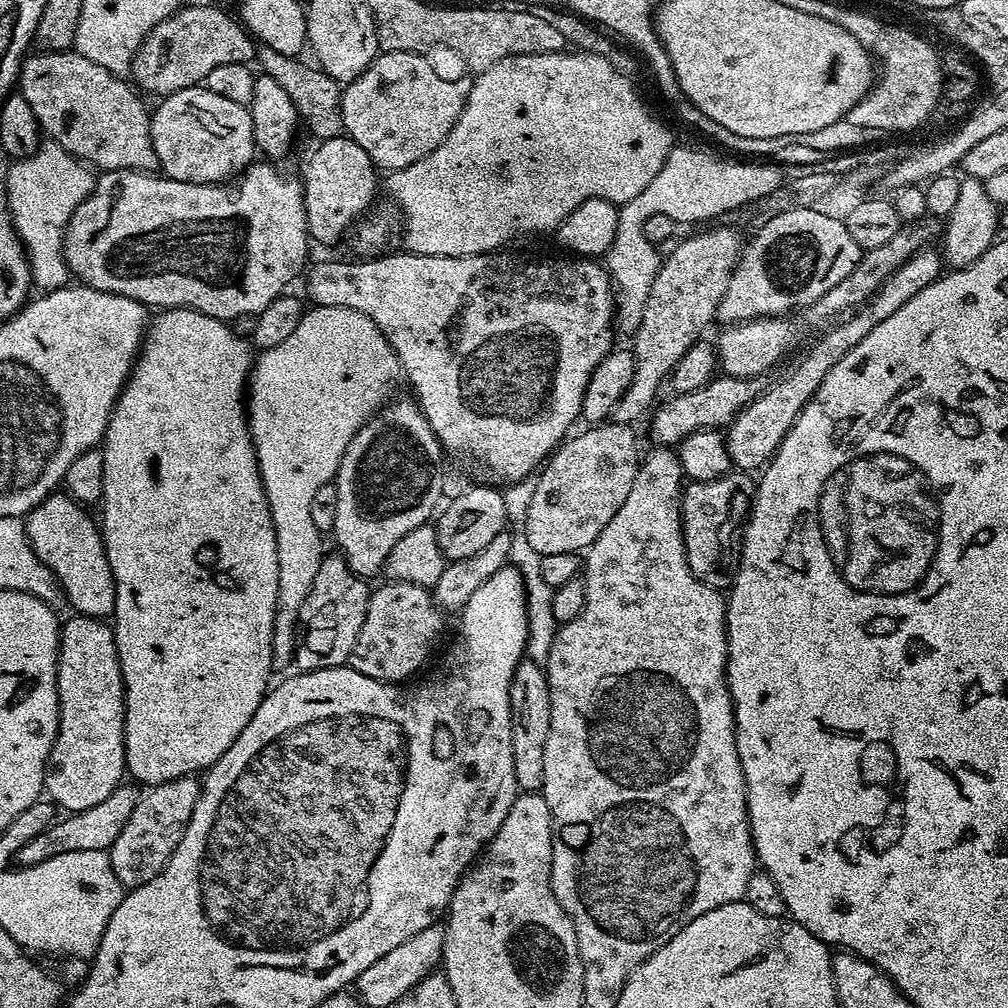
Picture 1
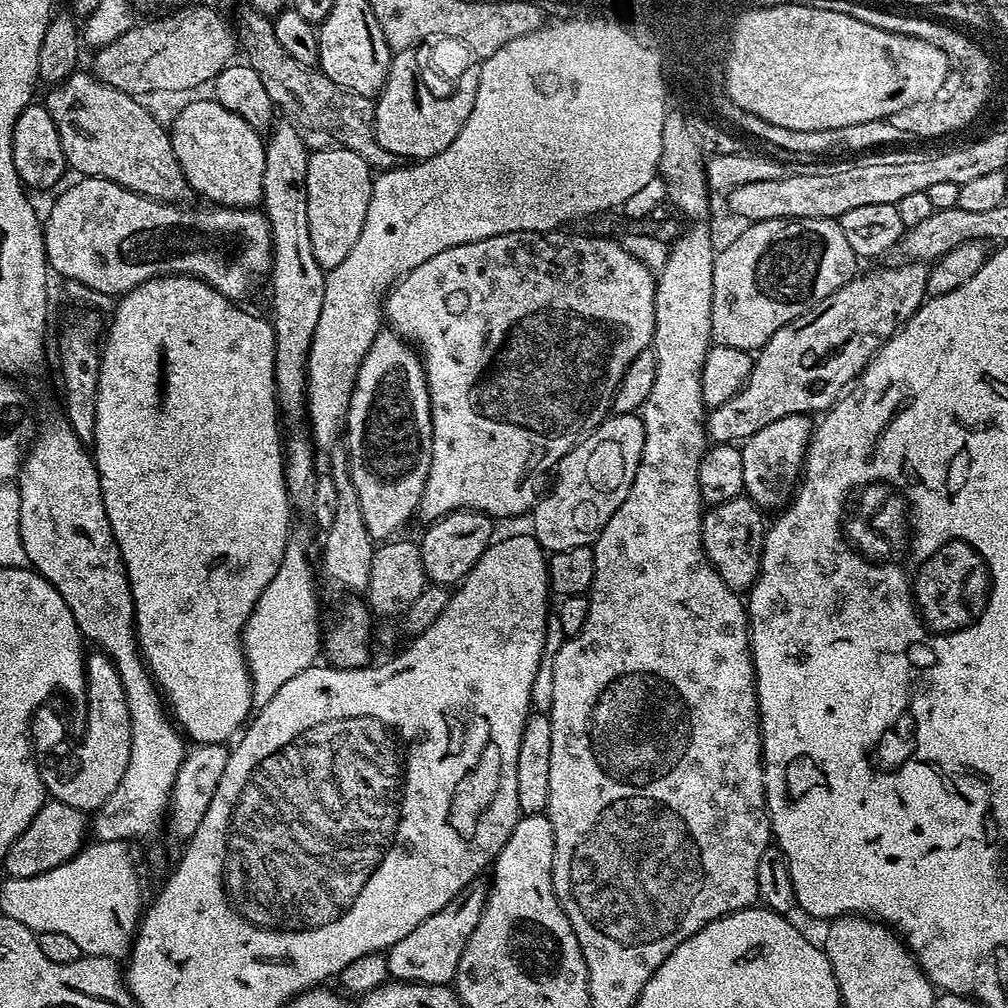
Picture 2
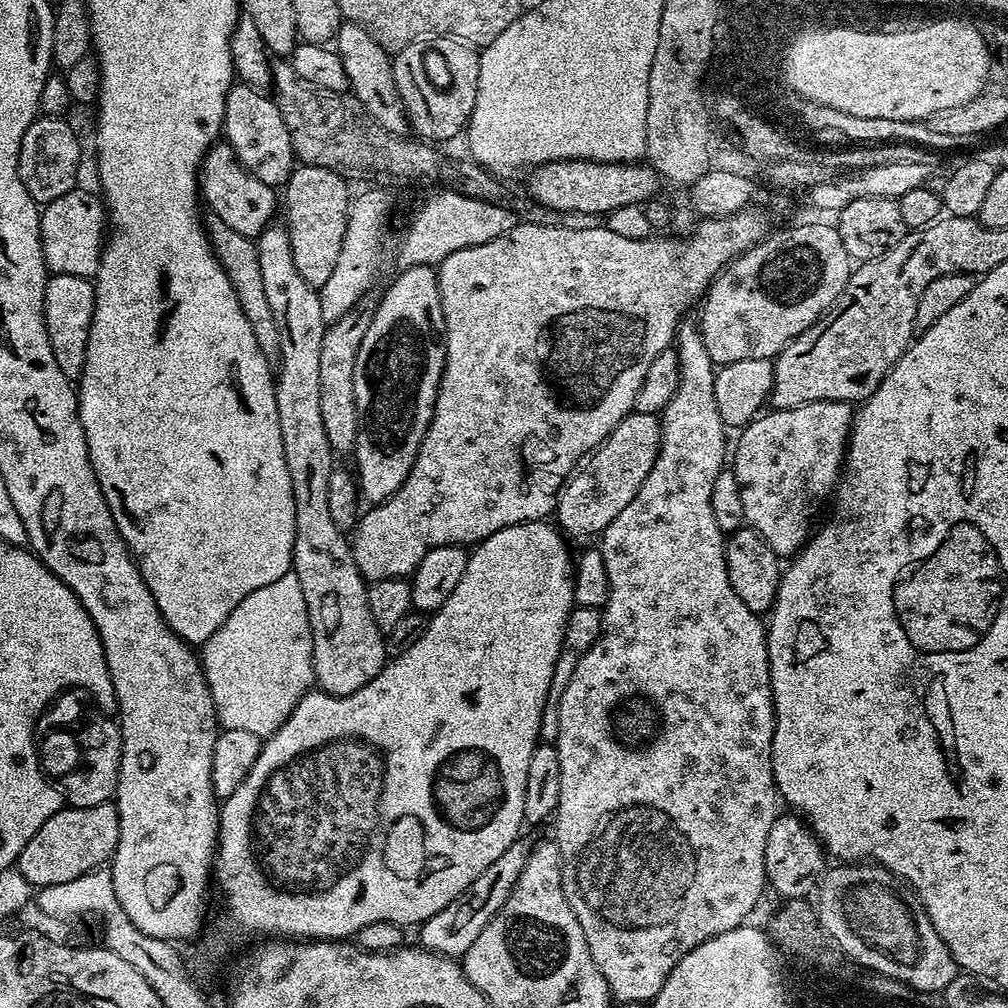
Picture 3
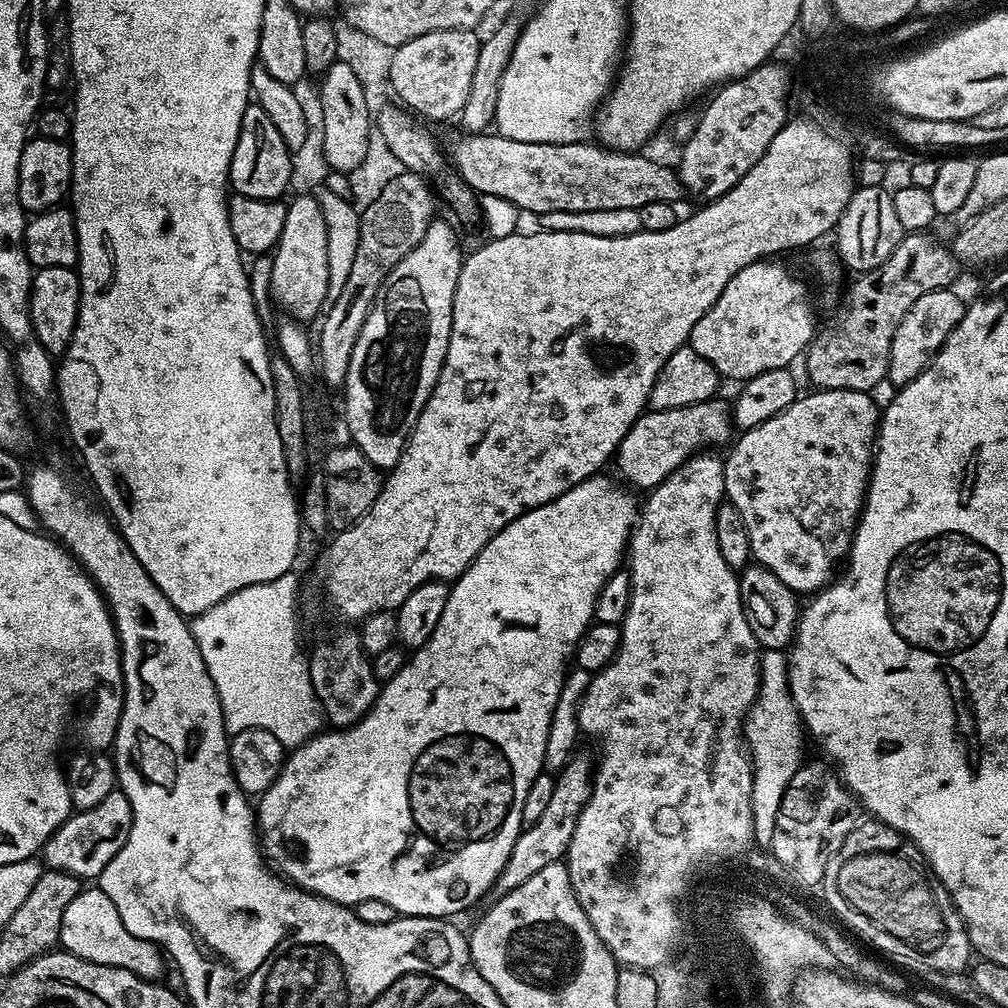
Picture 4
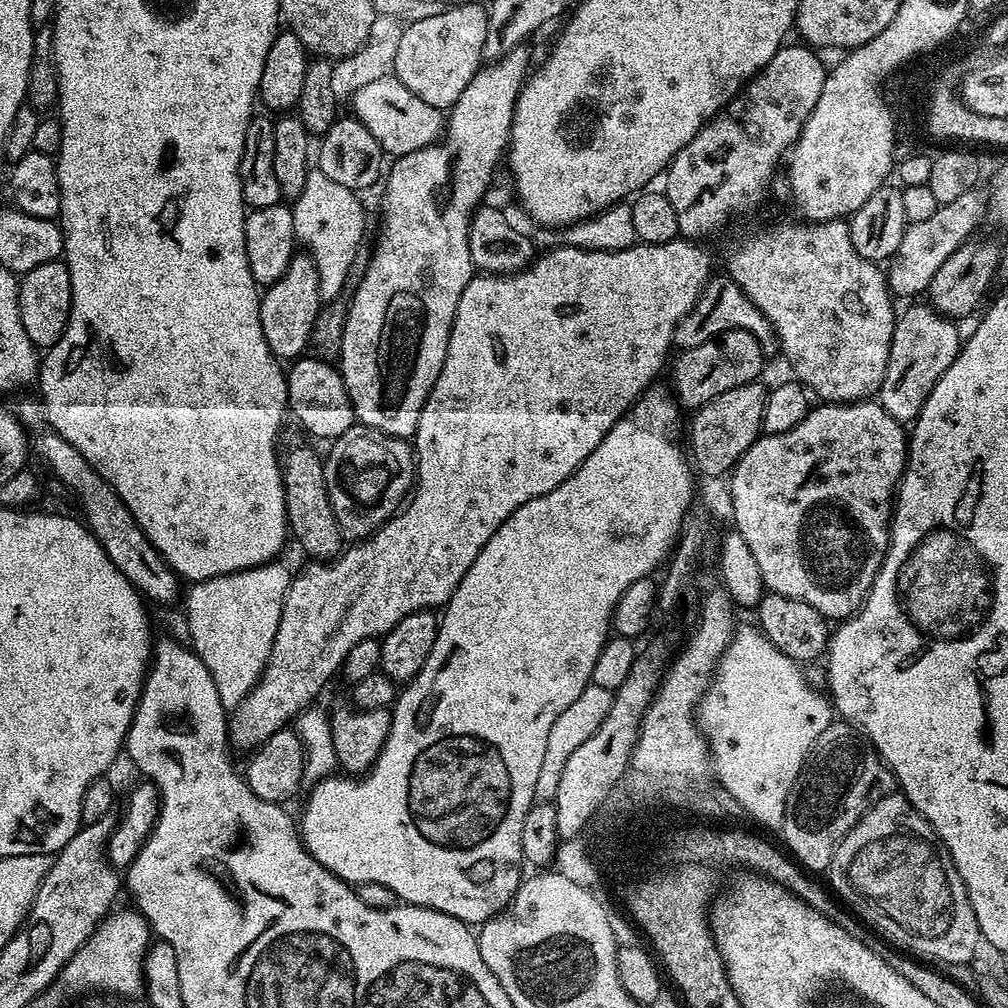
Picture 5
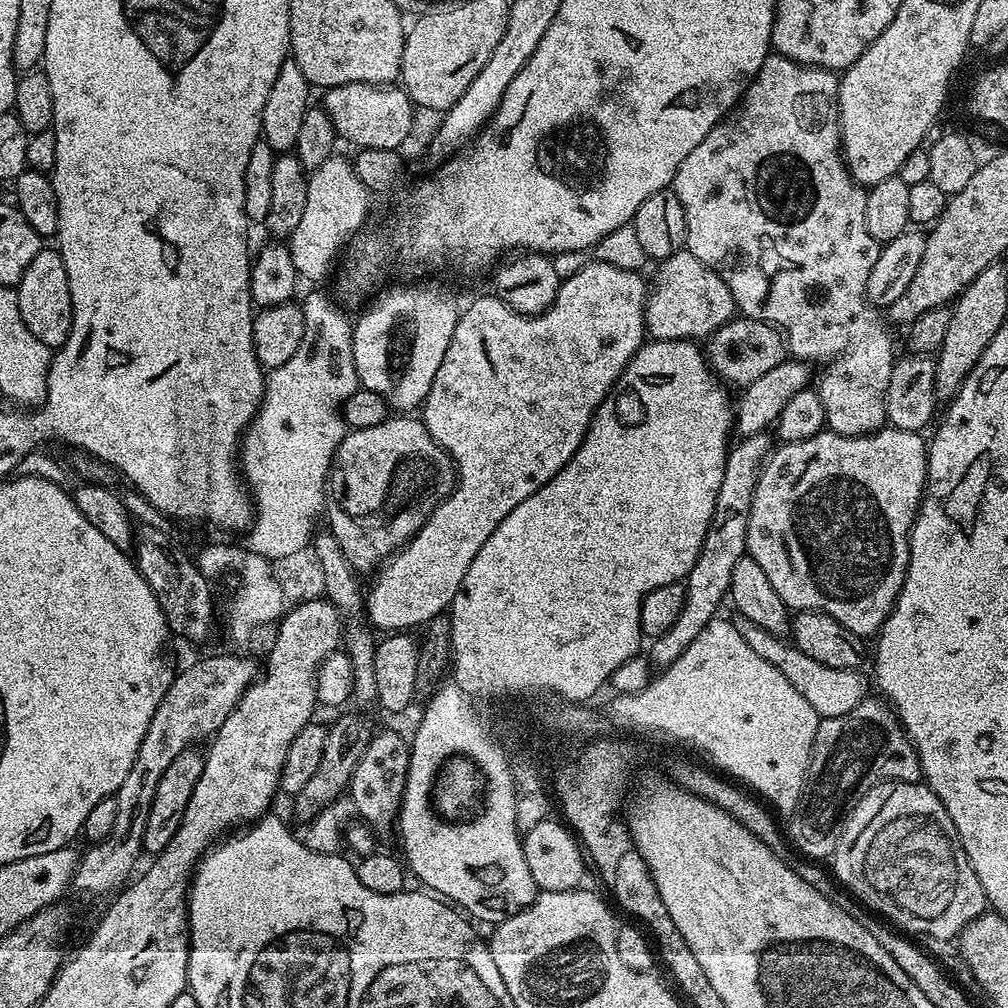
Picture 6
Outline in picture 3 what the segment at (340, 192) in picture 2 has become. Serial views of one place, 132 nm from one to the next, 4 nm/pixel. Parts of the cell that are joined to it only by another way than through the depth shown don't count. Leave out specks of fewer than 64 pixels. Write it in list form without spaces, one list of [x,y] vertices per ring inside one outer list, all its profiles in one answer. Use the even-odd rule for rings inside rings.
[[[301,163],[293,167],[288,183],[282,188],[282,216],[284,212],[294,266],[298,266],[298,274],[306,278],[310,287],[317,290],[334,274],[338,254],[342,254],[342,238],[346,238],[350,195],[343,178],[333,168]]]

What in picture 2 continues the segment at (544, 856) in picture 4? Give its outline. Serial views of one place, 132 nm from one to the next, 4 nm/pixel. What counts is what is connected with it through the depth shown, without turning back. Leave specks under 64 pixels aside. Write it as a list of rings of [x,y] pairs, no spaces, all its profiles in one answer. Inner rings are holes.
[[[487,879],[472,880],[461,892],[454,894],[454,898],[450,898],[438,914],[430,914],[430,918],[414,926],[406,938],[398,938],[398,942],[394,942],[394,946],[386,952],[389,977],[401,984],[451,985],[456,978],[462,950],[466,950],[470,934],[474,934],[474,926],[478,926],[478,918],[482,918],[489,887]]]

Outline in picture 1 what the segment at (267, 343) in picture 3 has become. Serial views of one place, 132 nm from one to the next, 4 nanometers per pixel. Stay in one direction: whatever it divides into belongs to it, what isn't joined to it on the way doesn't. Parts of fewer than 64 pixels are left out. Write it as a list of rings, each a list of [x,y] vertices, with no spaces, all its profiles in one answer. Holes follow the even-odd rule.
[[[36,50],[25,55],[24,63],[20,65],[18,95],[26,98],[26,102],[30,102],[30,110],[34,110],[34,118],[38,118],[41,133],[51,143],[62,146],[62,150],[69,152],[76,160],[100,172],[134,170],[155,173],[160,163],[158,154],[154,154],[154,142],[150,134],[152,125],[150,108],[140,101],[141,93],[128,80],[127,82],[106,66],[90,62],[90,58],[75,50],[66,52]]]

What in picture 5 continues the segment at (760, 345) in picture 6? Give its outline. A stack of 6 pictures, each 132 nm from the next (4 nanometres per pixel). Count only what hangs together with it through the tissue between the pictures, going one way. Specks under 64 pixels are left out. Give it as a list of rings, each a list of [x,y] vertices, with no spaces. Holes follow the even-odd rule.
[[[735,328],[702,342],[702,346],[685,348],[679,355],[676,369],[672,372],[671,387],[681,409],[695,410],[701,404],[718,398],[718,394],[726,394],[726,390],[734,390],[734,386],[759,381],[766,352],[754,338],[754,334]]]

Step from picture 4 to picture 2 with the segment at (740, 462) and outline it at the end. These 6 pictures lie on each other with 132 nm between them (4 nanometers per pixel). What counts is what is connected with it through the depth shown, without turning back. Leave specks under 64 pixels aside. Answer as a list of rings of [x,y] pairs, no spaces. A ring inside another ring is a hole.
[[[807,415],[778,418],[778,422],[770,422],[770,426],[762,426],[758,434],[743,441],[742,478],[744,492],[761,508],[780,510],[793,499],[794,493],[802,479],[804,458],[808,454],[808,445],[812,442],[814,424]]]

